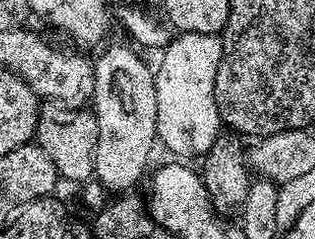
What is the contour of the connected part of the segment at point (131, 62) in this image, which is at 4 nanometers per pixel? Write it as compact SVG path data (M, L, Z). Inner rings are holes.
M114 43L102 51L94 65L92 110L98 126L93 178L110 193L129 192L147 174L150 150L158 139L155 72L137 55L133 46ZM146 171L146 172L145 172ZM130 187L130 188L129 188ZM118 191L118 192L114 192Z

